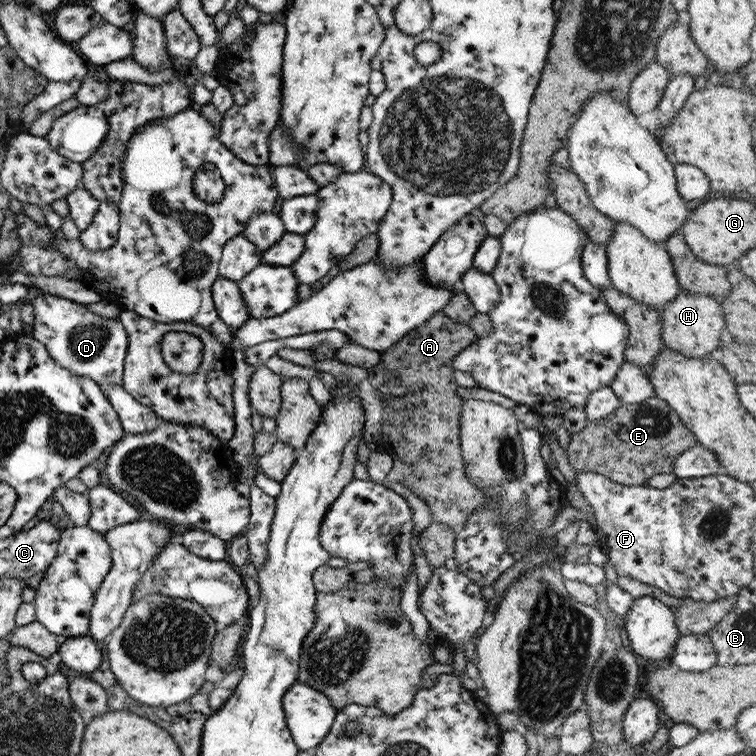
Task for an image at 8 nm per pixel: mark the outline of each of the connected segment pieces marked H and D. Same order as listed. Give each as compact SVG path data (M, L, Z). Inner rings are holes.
M680 290L680 294L661 311L663 344L674 353L685 358L707 358L721 351L720 334L726 328L724 311L719 301L704 294L692 294Z
M44 293L34 298L34 324L30 336L39 340L53 360L80 377L98 385L122 385L128 349L128 334L124 326L88 310L84 303Z

